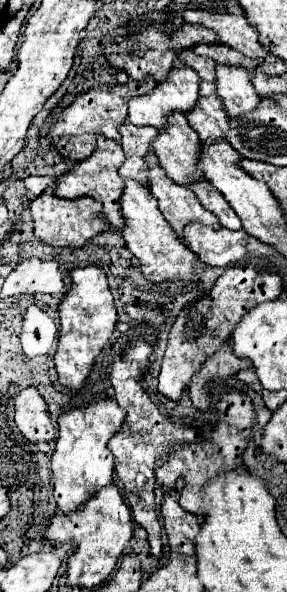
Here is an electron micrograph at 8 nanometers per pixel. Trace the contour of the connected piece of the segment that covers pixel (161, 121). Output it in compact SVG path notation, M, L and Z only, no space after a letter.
M174 67L170 75L156 85L148 95L136 97L128 105L128 121L132 125L152 125L156 129L166 129L168 127L168 115L172 113L190 113L198 99L200 99L200 77L194 73L190 67Z

